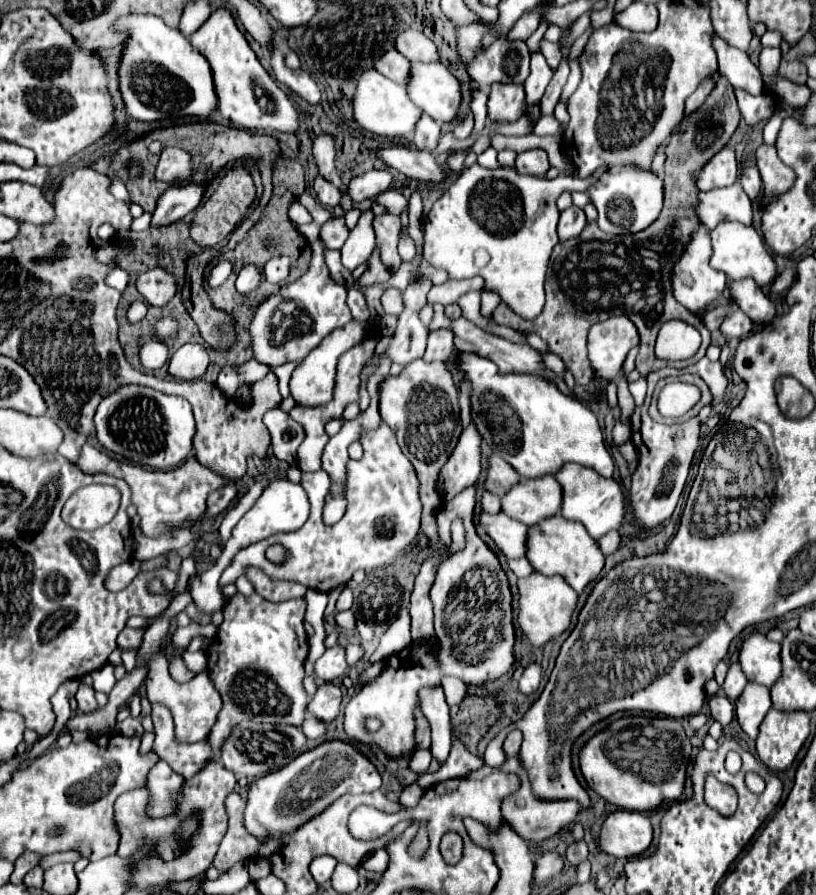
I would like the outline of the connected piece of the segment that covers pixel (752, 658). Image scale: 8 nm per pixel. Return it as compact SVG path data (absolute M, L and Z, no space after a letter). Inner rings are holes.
M751 634L739 652L739 664L749 682L763 684L771 688L781 674L781 646L767 640L763 634Z

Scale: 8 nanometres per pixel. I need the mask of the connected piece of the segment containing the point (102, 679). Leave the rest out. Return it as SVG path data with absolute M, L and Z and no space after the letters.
M105 664L105 668L93 672L91 676L93 676L93 688L99 690L99 692L109 694L111 688L115 686L115 676L113 676L113 668L111 668L111 664Z

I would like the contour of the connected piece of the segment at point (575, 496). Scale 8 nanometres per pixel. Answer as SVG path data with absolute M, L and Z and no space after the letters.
M567 462L555 472L557 482L563 488L563 504L561 504L561 514L569 520L581 522L589 536L599 538L609 530L617 530L623 516L625 516L625 496L621 486L613 478L603 478L601 474L593 472L591 468Z

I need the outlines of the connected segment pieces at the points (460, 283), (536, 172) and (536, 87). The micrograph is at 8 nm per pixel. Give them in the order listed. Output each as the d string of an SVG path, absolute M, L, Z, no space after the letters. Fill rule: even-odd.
M473 278L473 280L447 280L441 286L433 286L427 294L429 304L439 302L439 304L451 304L457 302L459 296L463 296L469 290L481 290L481 280Z
M527 150L517 154L515 170L521 174L531 174L531 176L545 176L545 172L551 168L547 152L545 150Z
M541 52L531 54L531 74L523 84L525 86L525 96L527 96L525 98L527 106L537 106L539 104L539 100L541 100L541 96L543 96L543 92L545 92L549 80L551 80L551 76L553 76L553 72L547 66L543 54Z

